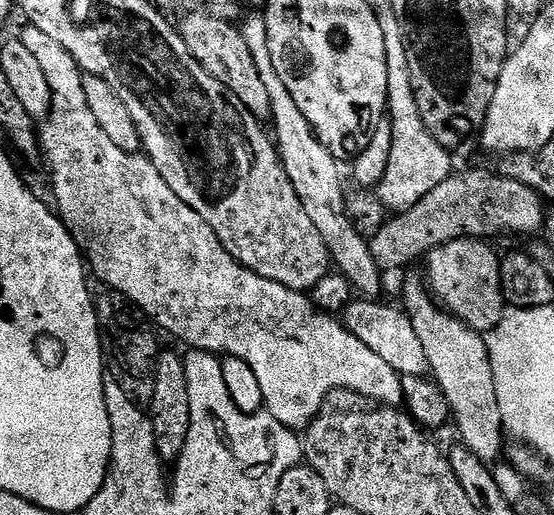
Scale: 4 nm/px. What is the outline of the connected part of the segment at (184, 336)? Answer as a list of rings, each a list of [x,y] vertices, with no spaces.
[[[24,26],[24,29],[18,32],[18,39],[22,42],[22,46],[26,46],[26,50],[30,50],[30,54],[34,54],[34,59],[42,65],[42,74],[46,74],[46,82],[50,82],[52,105],[46,119],[39,125],[38,131],[42,160],[43,163],[48,163],[48,172],[52,175],[52,192],[56,195],[54,208],[73,238],[76,239],[76,245],[80,247],[81,253],[86,257],[91,271],[92,268],[96,271],[98,279],[105,280],[108,283],[105,285],[111,291],[131,300],[157,329],[165,328],[170,335],[177,336],[178,339],[185,340],[186,343],[190,344],[188,346],[191,349],[223,354],[225,357],[233,356],[246,362],[246,365],[253,370],[262,388],[263,407],[274,418],[278,418],[278,422],[282,422],[282,426],[293,430],[307,429],[316,413],[320,411],[325,396],[337,388],[348,388],[352,392],[361,392],[364,396],[377,400],[380,404],[403,405],[404,396],[400,385],[400,373],[388,366],[384,359],[378,358],[378,354],[374,354],[374,350],[370,350],[370,346],[358,342],[358,338],[354,338],[354,334],[350,334],[339,319],[333,318],[329,313],[317,308],[305,293],[294,292],[291,288],[282,286],[270,278],[262,278],[258,273],[242,266],[224,249],[222,242],[216,237],[214,230],[210,230],[208,223],[193,208],[186,206],[186,202],[182,202],[182,198],[178,198],[178,194],[174,194],[174,190],[170,190],[170,186],[166,186],[162,174],[158,174],[158,170],[147,155],[122,150],[118,146],[114,146],[114,142],[110,142],[110,138],[106,138],[106,130],[102,130],[102,126],[98,126],[94,114],[90,114],[90,106],[86,106],[86,90],[82,90],[85,73],[81,72],[69,52],[62,46],[58,46],[58,42],[54,42],[54,38],[49,38],[48,35],[42,34],[42,30],[31,26]]]

